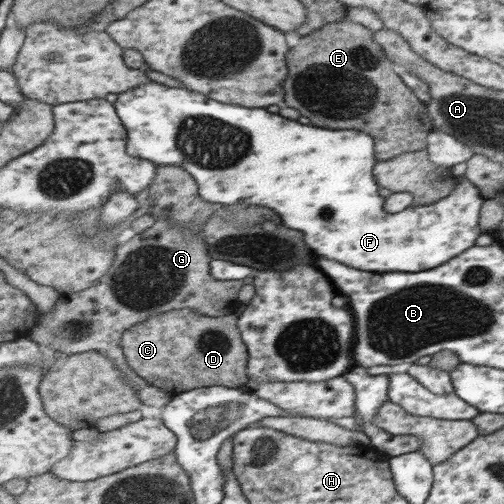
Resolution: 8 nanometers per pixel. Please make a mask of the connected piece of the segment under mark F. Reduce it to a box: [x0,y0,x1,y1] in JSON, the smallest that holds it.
[114,81,484,272]

